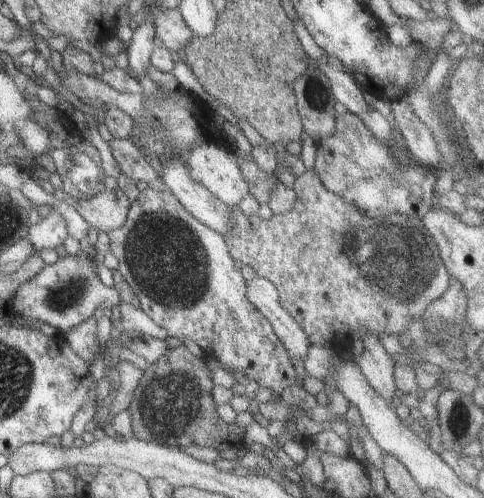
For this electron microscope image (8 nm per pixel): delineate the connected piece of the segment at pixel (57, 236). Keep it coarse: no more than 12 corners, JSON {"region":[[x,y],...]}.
{"region":[[52,207],[25,231],[33,254],[56,250],[67,235],[63,217]]}

